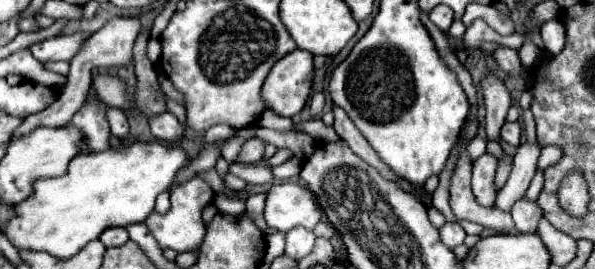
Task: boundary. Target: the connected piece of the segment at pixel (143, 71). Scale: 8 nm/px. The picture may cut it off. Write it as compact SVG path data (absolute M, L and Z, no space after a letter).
M142 28L142 32L136 38L136 44L134 44L134 70L136 70L136 78L138 78L136 102L146 116L154 116L156 112L164 112L166 108L164 108L162 100L158 98L160 84L158 84L156 70L146 56L148 38L150 38L150 28Z

